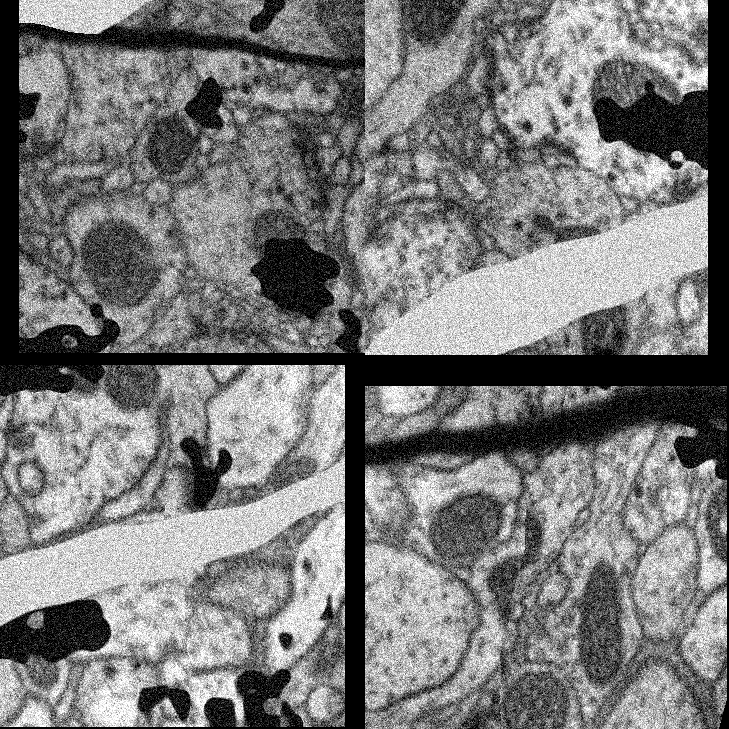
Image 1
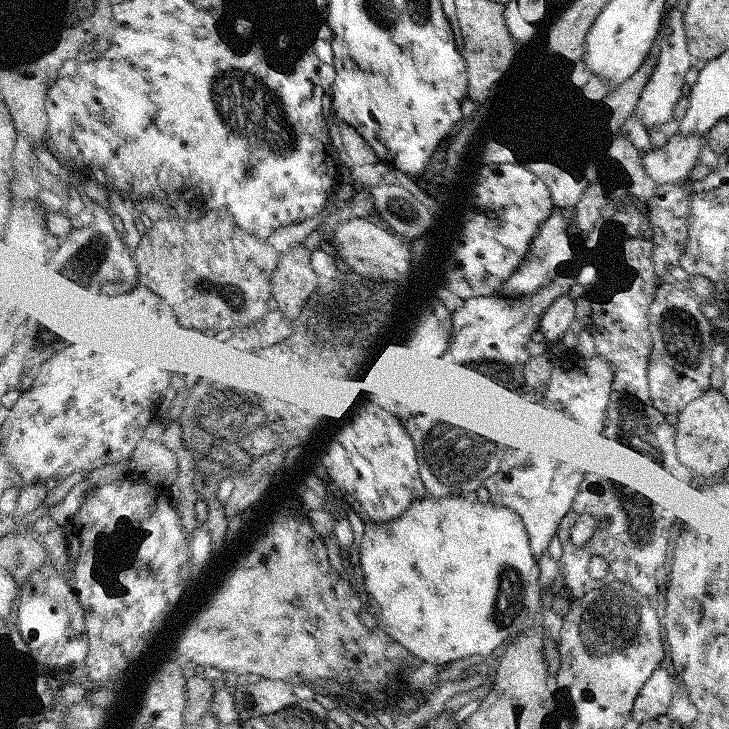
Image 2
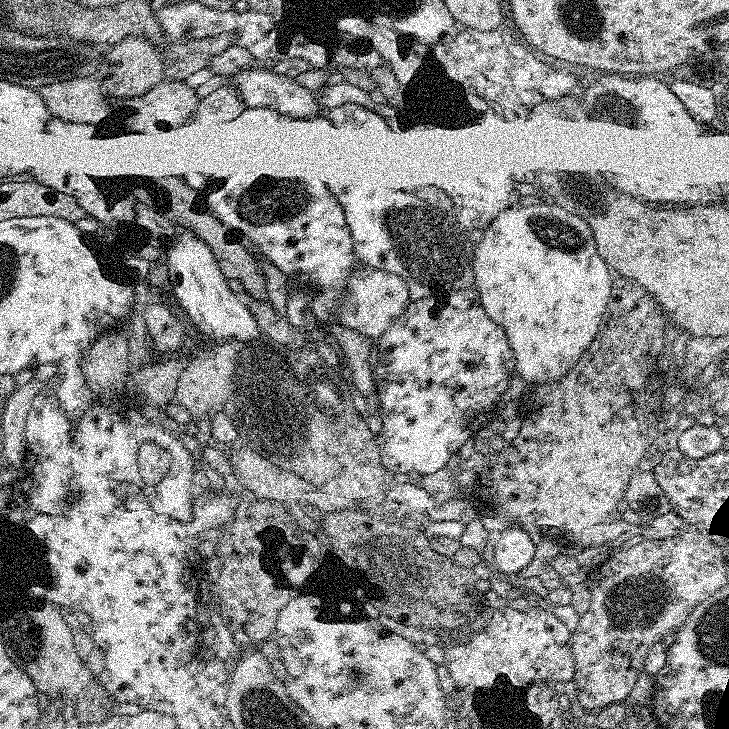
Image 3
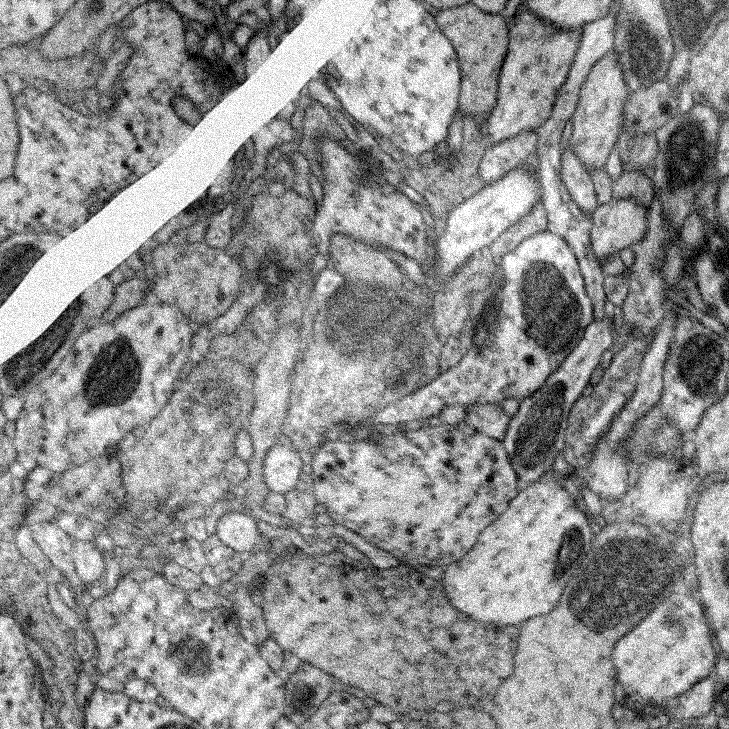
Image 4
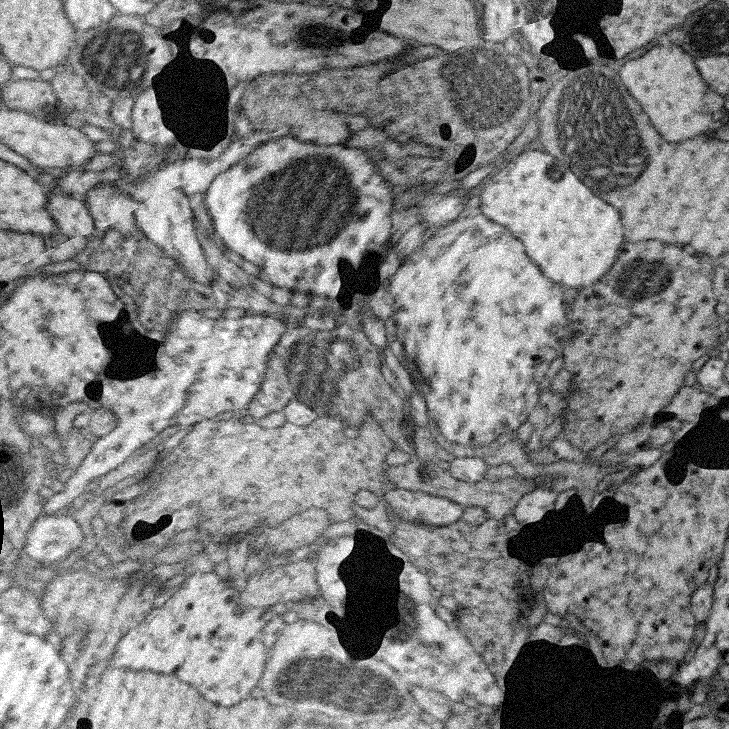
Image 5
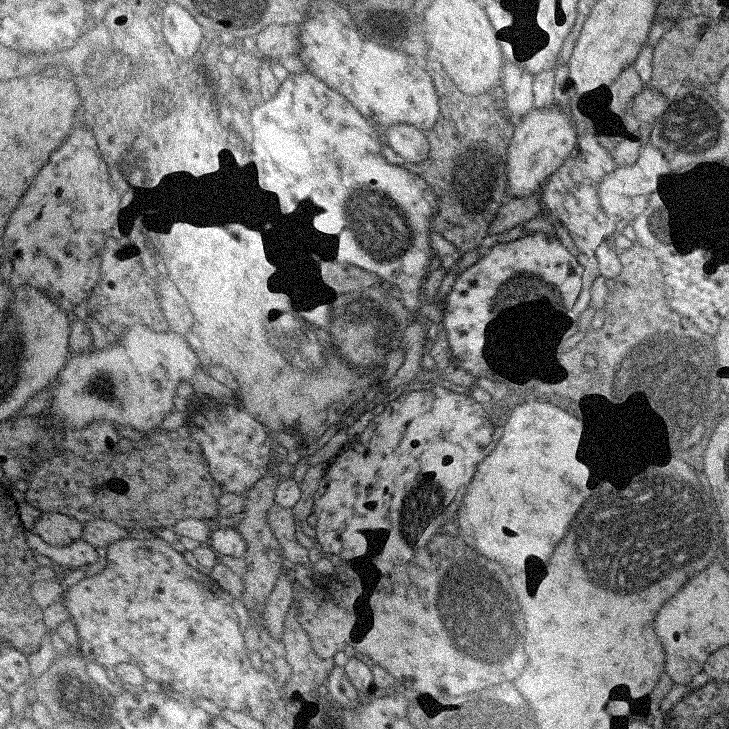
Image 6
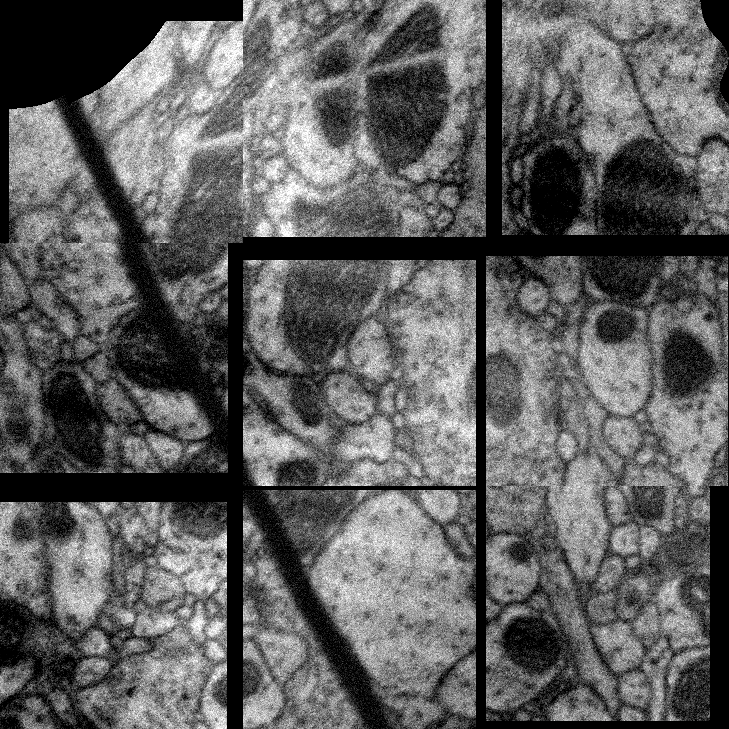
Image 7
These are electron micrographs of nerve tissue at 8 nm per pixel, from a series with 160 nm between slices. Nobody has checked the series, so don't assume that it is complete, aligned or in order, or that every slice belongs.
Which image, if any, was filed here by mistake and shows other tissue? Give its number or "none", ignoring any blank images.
7

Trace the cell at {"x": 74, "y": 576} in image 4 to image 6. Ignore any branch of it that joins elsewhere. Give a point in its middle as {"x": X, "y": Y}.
{"x": 59, "y": 530}

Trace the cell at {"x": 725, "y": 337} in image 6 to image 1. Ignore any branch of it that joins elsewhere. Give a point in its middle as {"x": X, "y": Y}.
{"x": 667, "y": 575}

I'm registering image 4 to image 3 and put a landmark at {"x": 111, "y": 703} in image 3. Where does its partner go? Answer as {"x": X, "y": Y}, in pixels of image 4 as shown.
{"x": 20, "y": 113}

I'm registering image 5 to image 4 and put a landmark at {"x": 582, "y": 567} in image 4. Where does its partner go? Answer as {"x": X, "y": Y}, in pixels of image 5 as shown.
{"x": 583, "y": 171}

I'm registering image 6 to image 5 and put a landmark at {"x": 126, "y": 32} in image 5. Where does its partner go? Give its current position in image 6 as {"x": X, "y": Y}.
{"x": 704, "y": 138}

